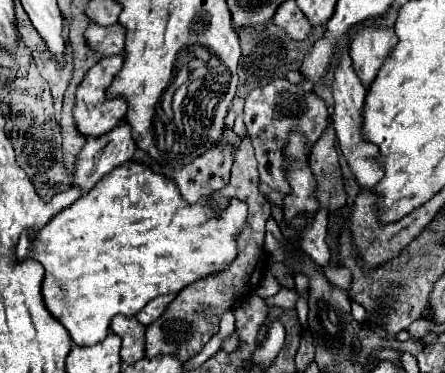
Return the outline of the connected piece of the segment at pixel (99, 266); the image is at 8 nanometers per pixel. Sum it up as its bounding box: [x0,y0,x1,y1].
[16,160,248,346]

